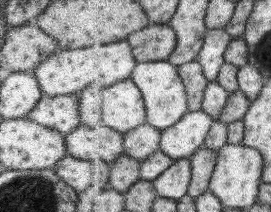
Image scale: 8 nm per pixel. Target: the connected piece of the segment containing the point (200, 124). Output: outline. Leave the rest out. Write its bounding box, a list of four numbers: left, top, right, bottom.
[161,109,217,159]

